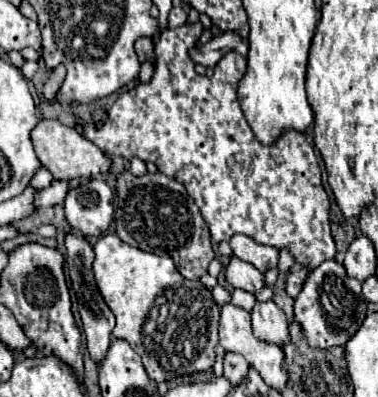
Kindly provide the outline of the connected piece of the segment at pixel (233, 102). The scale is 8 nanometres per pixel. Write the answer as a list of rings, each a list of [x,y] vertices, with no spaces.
[[[201,21],[165,29],[159,37],[159,43],[155,45],[157,61],[151,81],[139,83],[133,89],[121,93],[109,109],[109,121],[101,127],[101,131],[89,127],[89,123],[77,123],[77,131],[107,153],[125,159],[139,157],[145,163],[153,161],[161,173],[183,183],[201,209],[215,245],[229,241],[235,233],[243,233],[261,245],[287,249],[297,263],[309,269],[319,267],[327,259],[335,259],[337,247],[331,235],[329,197],[321,181],[321,167],[313,147],[307,143],[305,135],[295,131],[287,131],[269,147],[257,141],[237,99],[237,83],[245,73],[247,59],[241,53],[230,51],[215,65],[213,79],[199,75],[189,57],[189,47],[197,43],[201,33]]]

